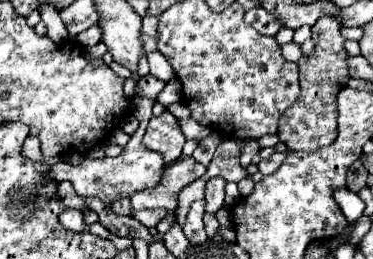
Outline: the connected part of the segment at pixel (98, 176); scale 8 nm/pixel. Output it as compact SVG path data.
M135 97L132 102L134 103L133 110L135 110L132 115L139 120L139 129L131 135L129 143L125 145L125 149L123 149L123 153L119 157L105 157L105 159L89 159L87 157L77 167L71 167L65 161L65 157L59 157L59 161L49 167L47 177L57 179L57 181L69 179L79 195L83 195L83 197L93 195L93 197L99 197L103 203L111 203L113 199L119 199L119 197L129 197L131 193L135 193L139 189L155 187L165 163L163 163L163 157L159 153L145 149L142 144L147 125L152 117L154 100Z

